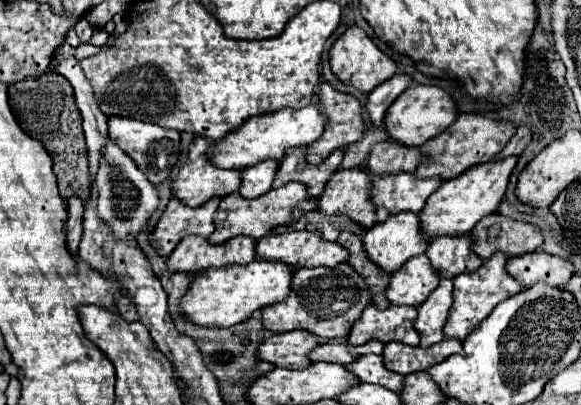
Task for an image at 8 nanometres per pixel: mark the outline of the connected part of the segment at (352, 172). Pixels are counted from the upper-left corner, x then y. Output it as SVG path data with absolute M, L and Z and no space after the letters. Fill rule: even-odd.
M363 167L337 171L319 197L319 211L325 215L345 215L371 229L377 223L375 207L371 203L371 175Z

